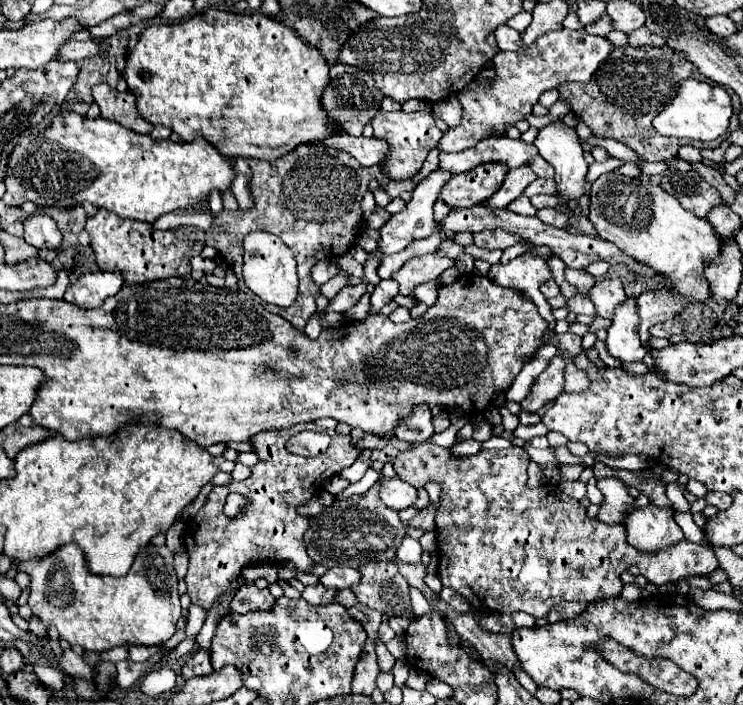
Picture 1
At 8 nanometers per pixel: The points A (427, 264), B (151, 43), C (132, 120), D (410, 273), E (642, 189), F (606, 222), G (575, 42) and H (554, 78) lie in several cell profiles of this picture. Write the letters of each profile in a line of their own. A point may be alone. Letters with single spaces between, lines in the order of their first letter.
A D
B
C
E F
G H

